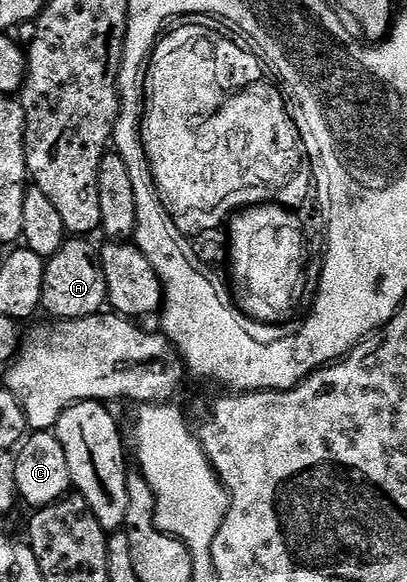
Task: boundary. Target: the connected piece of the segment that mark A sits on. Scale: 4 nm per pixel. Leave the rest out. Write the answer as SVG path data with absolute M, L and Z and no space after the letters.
M82 235L71 236L62 244L58 254L46 261L42 309L50 312L51 318L75 321L91 317L93 313L103 312L107 308L102 254L99 246L94 246L90 241L93 240Z

